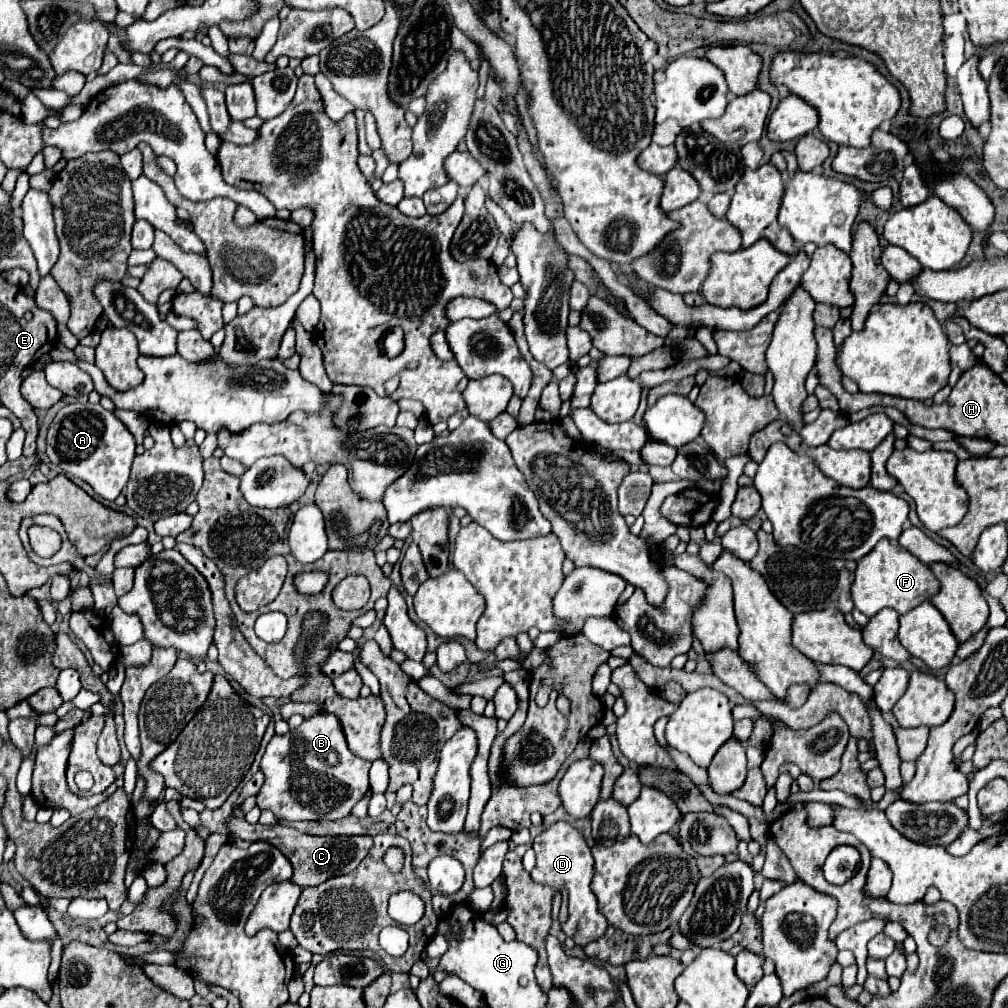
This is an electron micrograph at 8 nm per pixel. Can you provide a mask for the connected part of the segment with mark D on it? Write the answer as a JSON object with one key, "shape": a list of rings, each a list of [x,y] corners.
{"shape":[[[556,822],[534,838],[532,848],[538,858],[536,868],[530,874],[532,880],[538,884],[548,884],[556,890],[564,890],[564,888],[568,890],[568,914],[570,916],[568,916],[568,922],[562,924],[564,934],[582,948],[590,944],[592,940],[598,940],[600,936],[604,936],[608,922],[600,914],[596,896],[590,890],[590,880],[594,876],[594,858],[590,854],[590,848],[586,846],[584,836],[576,828],[572,828],[568,822]]]}

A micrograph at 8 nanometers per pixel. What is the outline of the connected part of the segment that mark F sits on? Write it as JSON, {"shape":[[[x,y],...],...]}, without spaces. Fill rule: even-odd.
{"shape":[[[880,540],[880,544],[876,544],[876,548],[864,556],[864,560],[858,560],[852,582],[852,600],[854,606],[866,616],[874,616],[882,608],[894,608],[898,614],[906,614],[936,594],[938,588],[940,584],[926,564],[922,564],[902,546],[892,544],[890,540]]]}

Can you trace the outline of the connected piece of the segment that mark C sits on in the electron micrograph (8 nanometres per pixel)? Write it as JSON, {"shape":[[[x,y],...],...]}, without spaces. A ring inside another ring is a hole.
{"shape":[[[232,816],[228,820],[228,830],[230,830],[230,836],[238,836],[242,840],[248,840],[248,842],[264,840],[264,842],[276,846],[292,862],[292,866],[294,866],[292,880],[300,888],[318,886],[332,876],[350,874],[364,860],[364,856],[368,854],[368,850],[372,846],[372,836],[368,836],[368,834],[364,834],[364,836],[310,836],[310,834],[302,834],[294,828],[282,826],[282,824],[274,824],[274,826],[248,824],[244,818],[236,818],[236,816]]]}

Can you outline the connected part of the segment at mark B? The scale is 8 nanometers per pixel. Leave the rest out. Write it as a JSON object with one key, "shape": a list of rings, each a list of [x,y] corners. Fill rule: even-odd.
{"shape":[[[314,714],[310,718],[304,718],[304,722],[290,730],[284,736],[274,736],[262,756],[260,770],[264,772],[266,780],[262,790],[258,792],[258,806],[262,810],[274,812],[278,820],[340,820],[350,814],[354,804],[368,792],[368,770],[370,762],[354,756],[348,746],[344,732],[338,724],[338,718],[332,714]]]}

